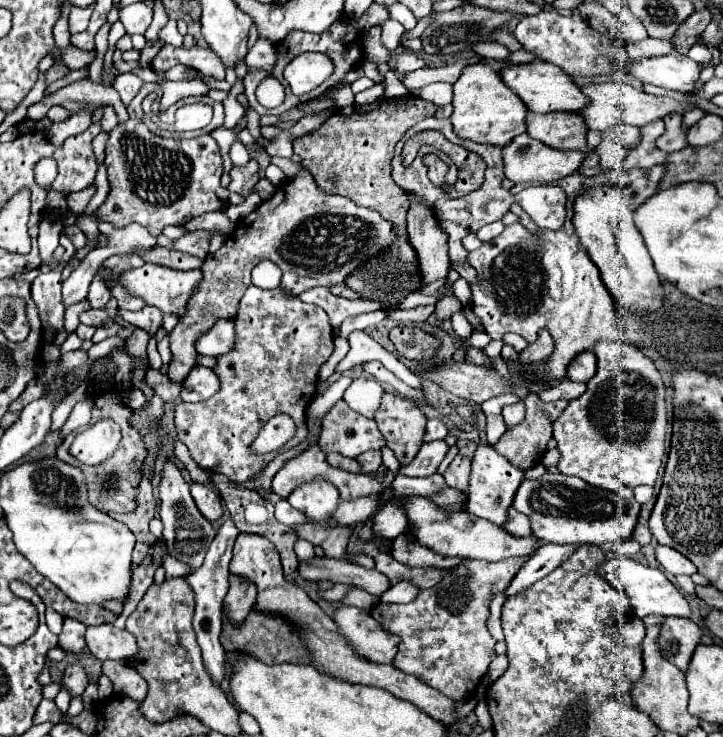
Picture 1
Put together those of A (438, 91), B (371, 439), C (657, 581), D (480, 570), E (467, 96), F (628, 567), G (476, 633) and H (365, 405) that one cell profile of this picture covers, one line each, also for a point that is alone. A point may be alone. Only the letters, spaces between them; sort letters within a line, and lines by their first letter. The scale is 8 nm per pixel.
A
B
C F
D G
E
H

